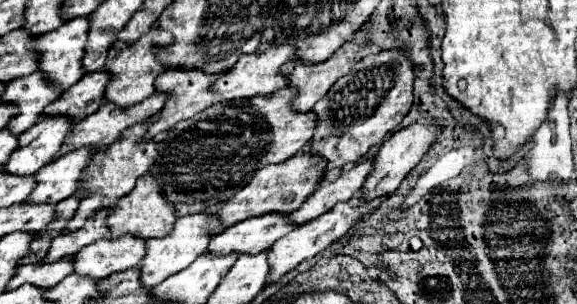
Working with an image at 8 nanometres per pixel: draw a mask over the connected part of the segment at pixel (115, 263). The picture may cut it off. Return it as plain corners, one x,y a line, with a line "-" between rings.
118,237
86,245
72,257
74,273
98,281
112,273
132,269
142,261
142,253
146,253
144,243
138,237

